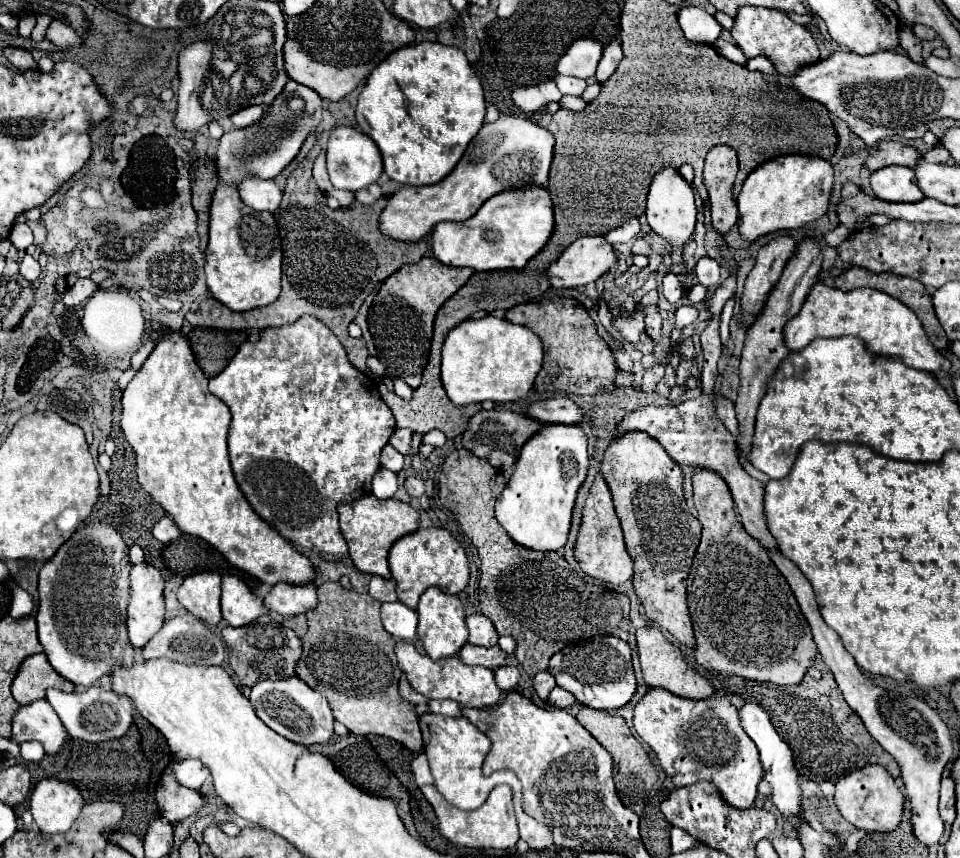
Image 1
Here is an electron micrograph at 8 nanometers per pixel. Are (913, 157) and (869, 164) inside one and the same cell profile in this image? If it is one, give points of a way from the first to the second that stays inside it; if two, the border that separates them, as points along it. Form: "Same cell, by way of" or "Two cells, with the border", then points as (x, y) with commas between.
Same cell, by way of (897, 157)

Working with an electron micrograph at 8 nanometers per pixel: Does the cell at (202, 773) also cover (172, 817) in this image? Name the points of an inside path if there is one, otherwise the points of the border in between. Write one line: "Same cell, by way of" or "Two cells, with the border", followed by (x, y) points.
Two cells, with the border (168, 767), (170, 768), (170, 770), (172, 770), (172, 774), (174, 774), (175, 781), (179, 783), (179, 785), (188, 787), (190, 790), (198, 791)

